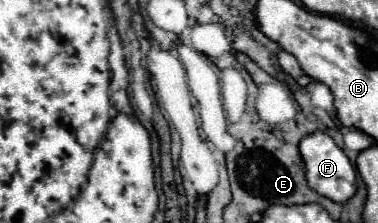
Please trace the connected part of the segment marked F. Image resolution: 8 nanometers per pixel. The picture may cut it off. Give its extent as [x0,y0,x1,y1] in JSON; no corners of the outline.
[301,131,357,203]

